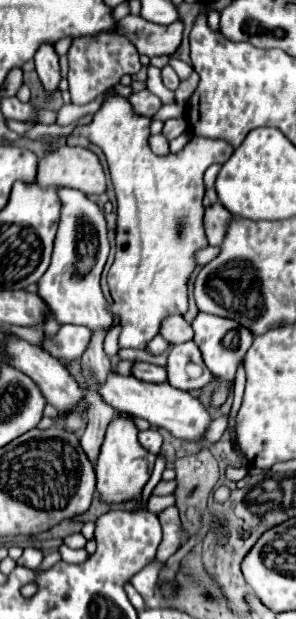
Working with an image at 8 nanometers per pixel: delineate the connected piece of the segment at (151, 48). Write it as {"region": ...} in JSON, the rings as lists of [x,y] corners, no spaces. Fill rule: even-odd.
{"region":[[[126,16],[120,20],[120,34],[124,34],[140,54],[162,56],[172,54],[182,40],[182,22],[176,20],[168,26],[148,22],[140,16]]]}

